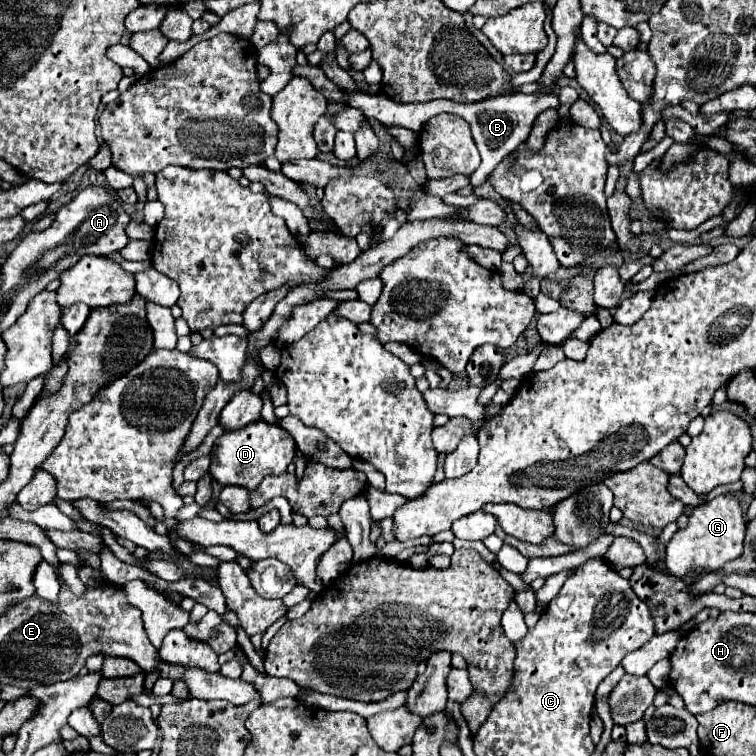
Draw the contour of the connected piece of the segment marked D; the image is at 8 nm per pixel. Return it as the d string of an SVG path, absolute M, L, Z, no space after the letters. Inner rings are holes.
M256 420L250 426L244 426L242 430L236 432L224 432L216 442L214 448L210 452L210 476L220 482L222 486L242 486L246 490L254 490L266 476L278 476L282 472L286 472L288 464L294 462L294 452L296 452L296 444L290 438L290 434L278 426L270 426L264 420Z

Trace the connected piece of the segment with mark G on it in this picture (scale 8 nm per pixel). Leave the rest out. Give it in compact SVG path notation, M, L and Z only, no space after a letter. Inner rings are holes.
M722 494L706 504L700 504L690 514L690 522L684 530L678 530L666 548L666 568L672 576L684 578L694 568L718 570L726 562L742 554L742 540L746 530L746 518L740 502L734 494Z

